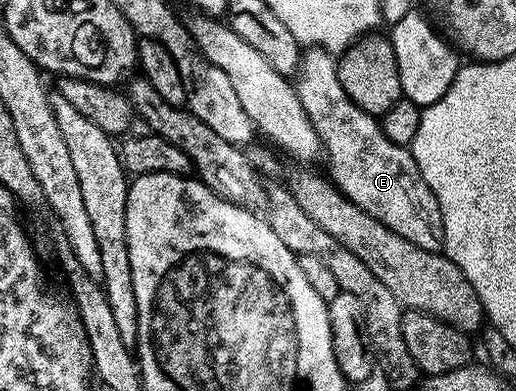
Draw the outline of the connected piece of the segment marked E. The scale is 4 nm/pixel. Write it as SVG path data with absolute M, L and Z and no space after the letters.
M309 48L301 57L301 67L295 77L295 87L299 102L303 102L303 110L307 110L307 118L311 118L311 126L315 128L315 134L319 134L324 159L329 159L329 170L327 170L327 174L333 183L337 185L337 189L339 189L351 202L355 202L363 210L367 210L367 214L371 214L371 218L383 222L383 226L387 226L391 230L395 230L395 234L407 238L407 242L415 242L415 246L423 246L423 250L441 252L445 247L443 218L439 214L439 202L435 198L431 186L427 186L427 182L423 182L423 174L419 174L419 166L415 162L412 151L410 151L406 145L391 142L391 138L387 138L387 134L383 134L380 119L371 114L367 114L363 110L359 110L359 106L355 106L355 102L351 102L351 98L347 98L347 90L343 90L343 82L339 82L337 60L334 59L330 53L322 52L320 48Z

